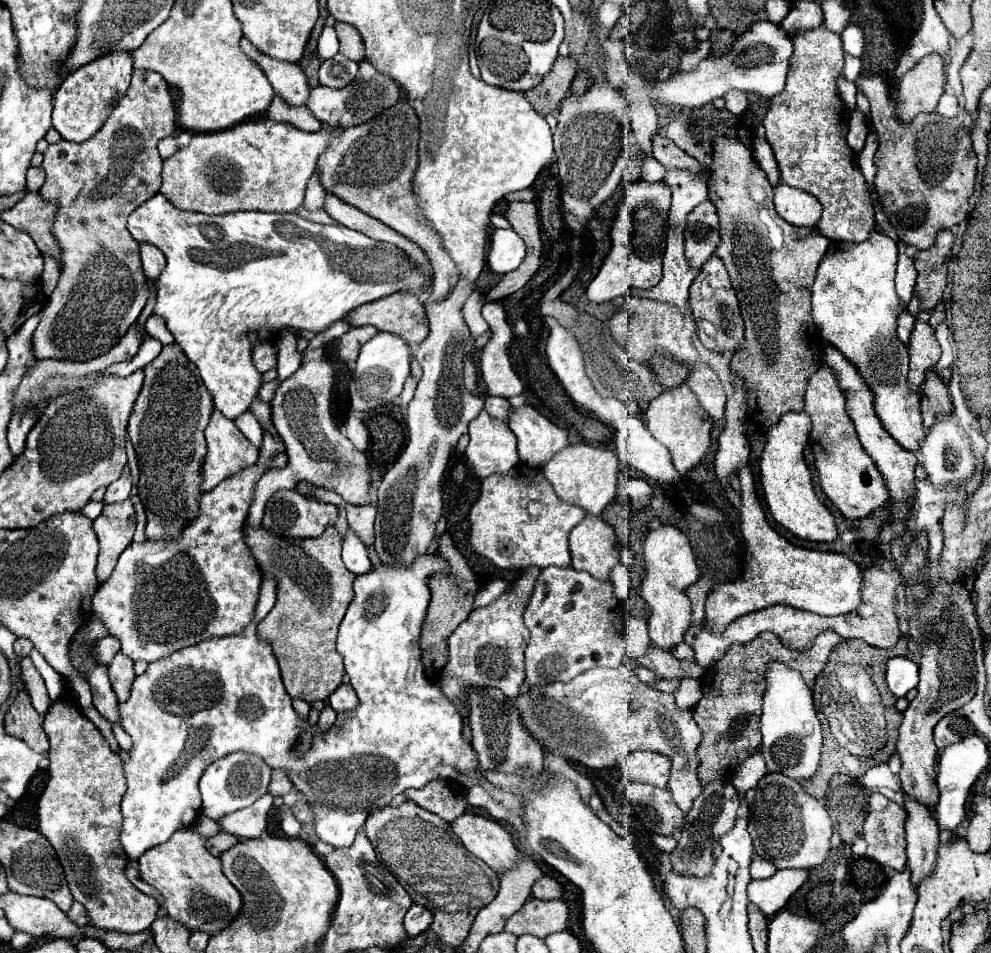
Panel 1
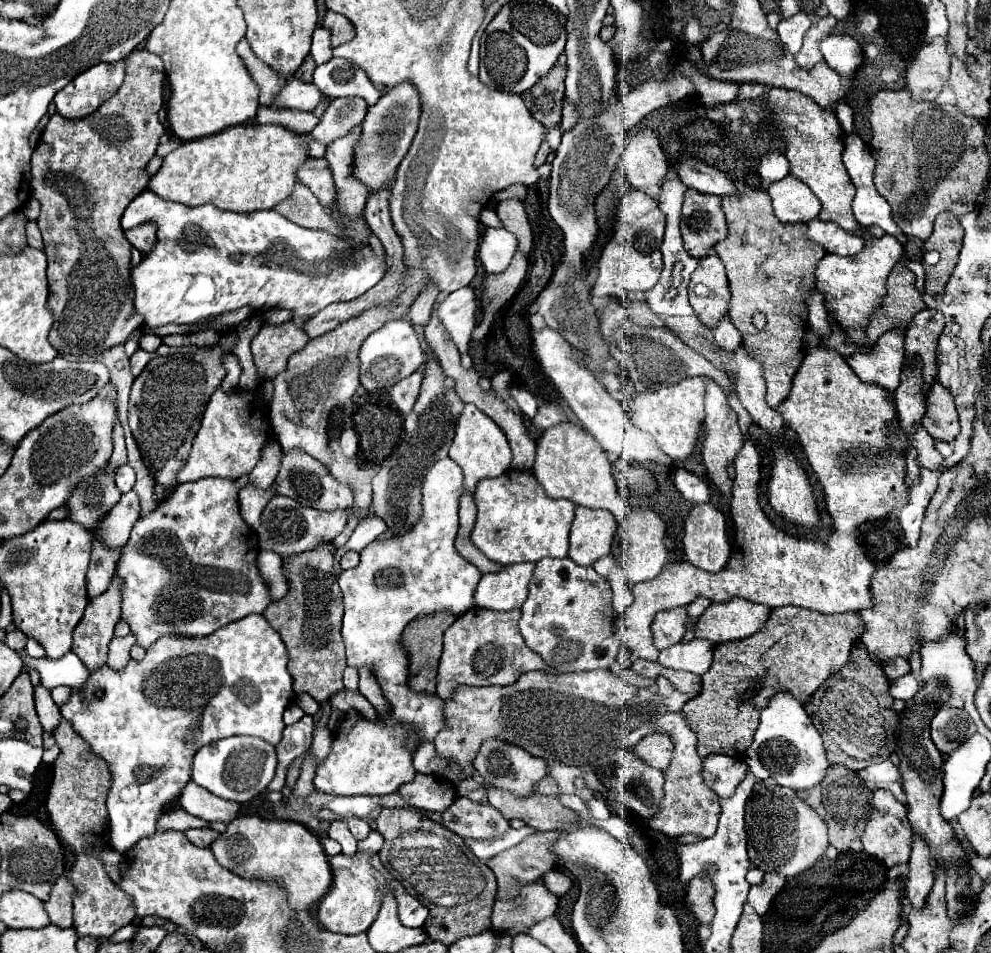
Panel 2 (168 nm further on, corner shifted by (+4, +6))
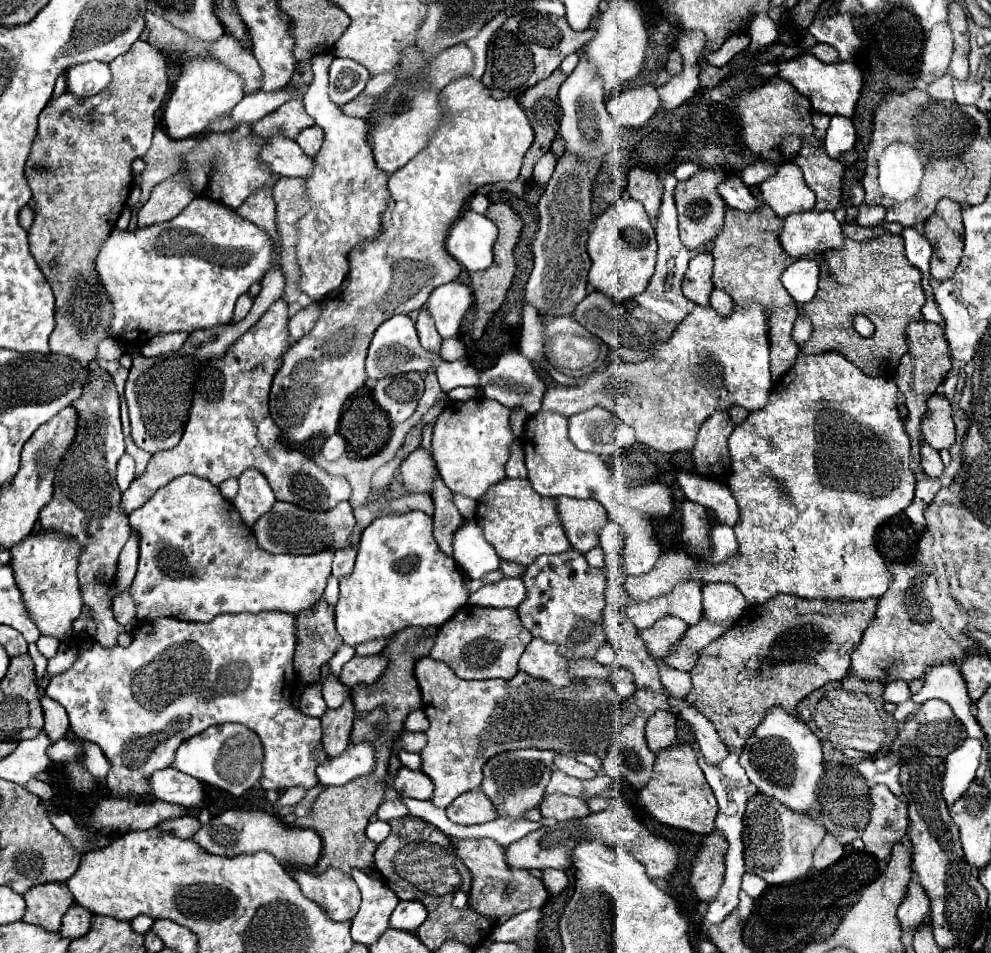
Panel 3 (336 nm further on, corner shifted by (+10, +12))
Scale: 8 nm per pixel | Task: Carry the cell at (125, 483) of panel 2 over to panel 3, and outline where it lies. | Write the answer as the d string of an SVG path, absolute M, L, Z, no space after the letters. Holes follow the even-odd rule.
M124 454L118 462L118 476L116 476L116 482L120 486L120 490L128 490L130 482L136 478L134 474L134 458L130 454Z

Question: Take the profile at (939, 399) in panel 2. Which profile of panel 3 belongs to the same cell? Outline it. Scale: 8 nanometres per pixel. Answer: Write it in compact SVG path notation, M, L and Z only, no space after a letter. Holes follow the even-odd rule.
M930 396L928 412L922 420L922 436L934 450L950 450L954 444L952 408L944 396Z

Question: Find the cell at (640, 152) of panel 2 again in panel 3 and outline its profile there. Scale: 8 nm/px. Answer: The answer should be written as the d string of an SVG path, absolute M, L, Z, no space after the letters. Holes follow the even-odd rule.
M632 168L628 174L628 194L630 198L644 204L648 216L654 220L660 214L662 202L662 182L660 178L644 168Z

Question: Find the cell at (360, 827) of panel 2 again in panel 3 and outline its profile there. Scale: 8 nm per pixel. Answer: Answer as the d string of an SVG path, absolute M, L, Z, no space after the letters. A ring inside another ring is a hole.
M400 900L398 906L394 908L392 916L390 916L390 928L396 928L396 930L406 930L406 932L412 932L412 930L418 930L420 924L426 920L426 908L422 902L414 902L414 900Z

